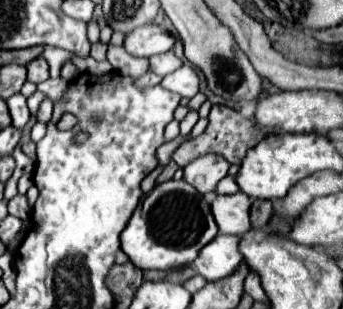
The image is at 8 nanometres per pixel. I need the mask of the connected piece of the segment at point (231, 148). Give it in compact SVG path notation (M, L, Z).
M215 104L209 112L209 124L205 128L205 132L193 140L187 140L185 144L181 144L171 160L179 166L179 168L185 168L189 162L193 162L195 158L203 156L203 154L219 154L223 156L229 164L241 164L247 150L251 150L253 146L257 146L259 142L263 140L263 134L253 126L253 122L245 116L241 116L237 110L229 108L229 106L223 106L223 104Z

